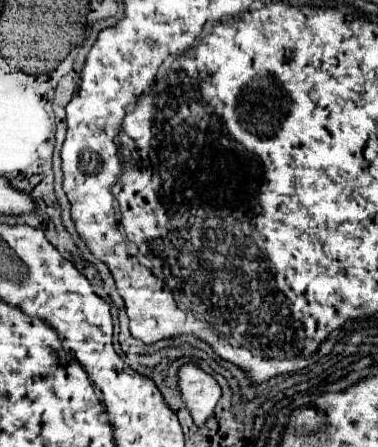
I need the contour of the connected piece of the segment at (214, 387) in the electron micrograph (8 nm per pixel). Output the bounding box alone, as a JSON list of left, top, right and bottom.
[177,361,221,427]

